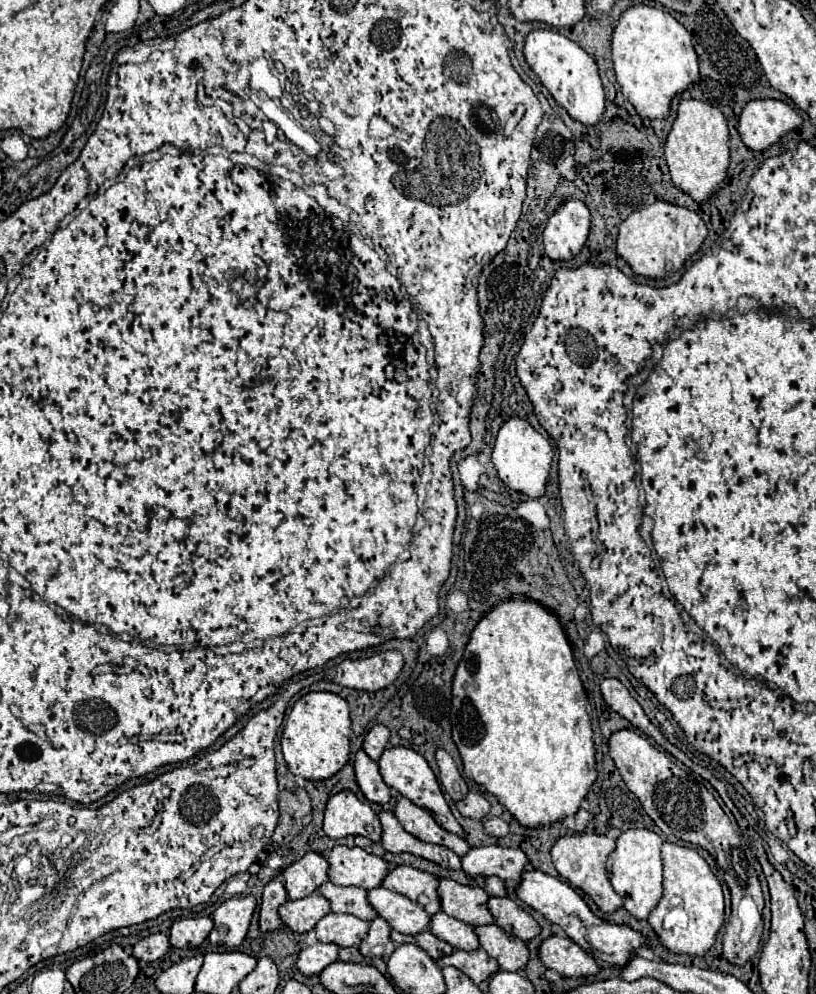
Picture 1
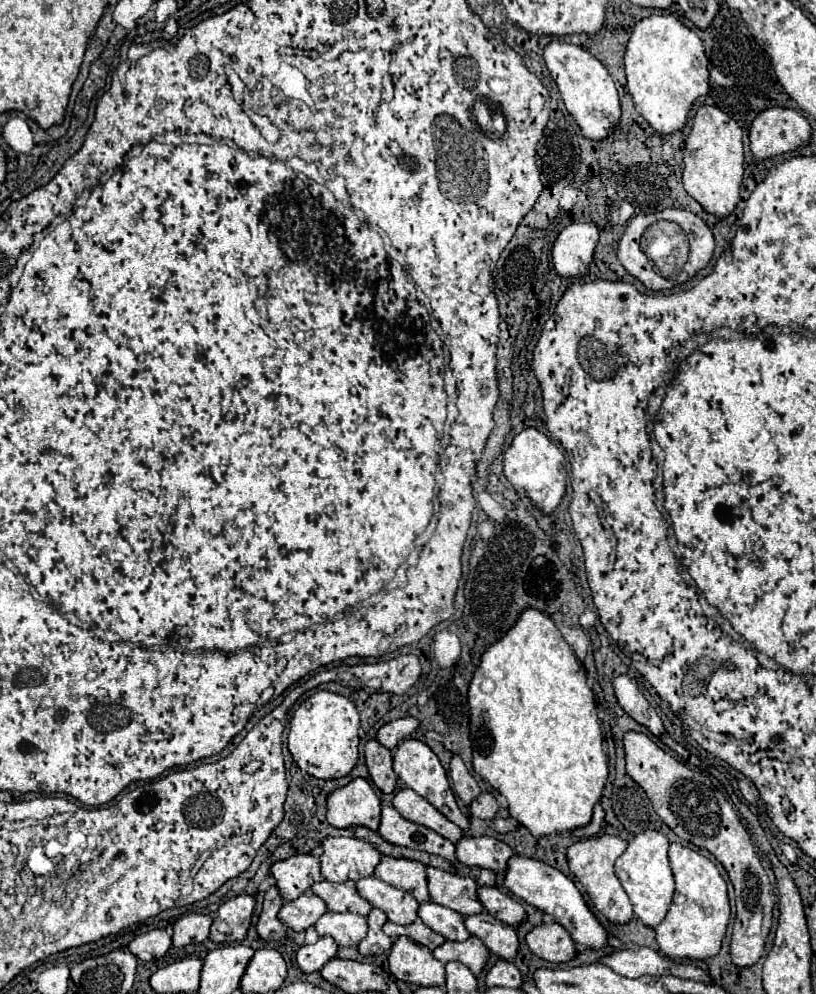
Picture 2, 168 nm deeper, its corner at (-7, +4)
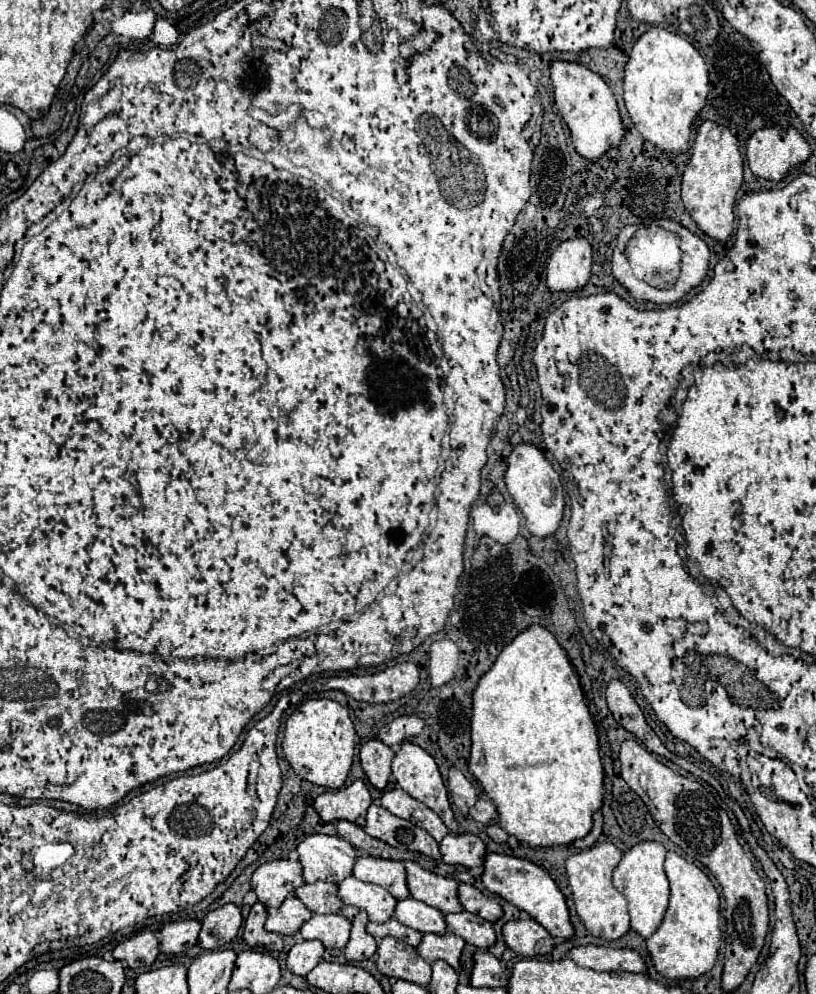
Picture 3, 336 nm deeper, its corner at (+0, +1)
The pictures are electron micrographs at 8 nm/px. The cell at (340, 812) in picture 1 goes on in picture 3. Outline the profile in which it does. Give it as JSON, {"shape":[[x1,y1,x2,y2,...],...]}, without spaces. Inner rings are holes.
{"shape":[[354,781,348,787,322,793,314,799,314,809,322,817,322,821,338,821,346,819,360,827,366,823,366,811,372,803,372,797,364,785,364,781]]}

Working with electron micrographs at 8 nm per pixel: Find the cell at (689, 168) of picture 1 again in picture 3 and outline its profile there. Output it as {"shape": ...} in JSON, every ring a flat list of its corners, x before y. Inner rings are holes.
{"shape":[[704,121,696,133,692,157,682,177,682,203,698,225,698,229,722,243,730,239,734,229,734,201,744,181,742,167,744,161,738,151,736,137,726,127,712,121]]}

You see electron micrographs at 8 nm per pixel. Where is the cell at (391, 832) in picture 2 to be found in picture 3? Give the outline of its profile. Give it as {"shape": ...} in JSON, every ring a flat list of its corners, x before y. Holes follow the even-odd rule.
{"shape":[[370,805,366,813,366,827,364,831,396,849,404,851,418,851,424,853,436,861,440,861,440,849,438,843,430,833,426,833,422,827,416,827,414,823,400,819,386,811,380,805]]}

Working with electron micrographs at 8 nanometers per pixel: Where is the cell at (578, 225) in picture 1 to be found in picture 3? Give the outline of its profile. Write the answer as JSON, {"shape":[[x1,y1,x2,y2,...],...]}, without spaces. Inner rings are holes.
{"shape":[[582,237,564,241,548,261,548,287,552,291,580,291,590,279,593,256,590,243]]}

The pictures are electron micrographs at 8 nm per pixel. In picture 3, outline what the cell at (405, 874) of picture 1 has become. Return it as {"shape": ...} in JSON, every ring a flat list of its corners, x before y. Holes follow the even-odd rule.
{"shape":[[358,857,352,875,360,881,374,883,390,891,394,899,406,899,410,895,406,885,406,869,402,861,378,859,378,857]]}

